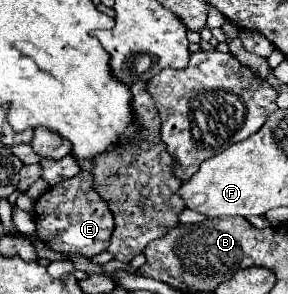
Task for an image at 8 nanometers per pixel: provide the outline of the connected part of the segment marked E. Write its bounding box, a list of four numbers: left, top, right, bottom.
[34,170,114,258]

